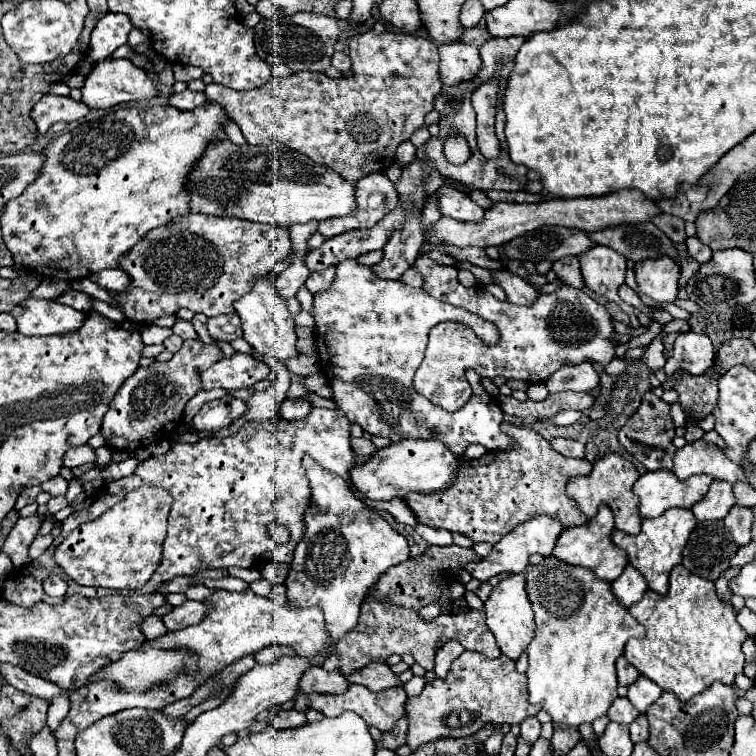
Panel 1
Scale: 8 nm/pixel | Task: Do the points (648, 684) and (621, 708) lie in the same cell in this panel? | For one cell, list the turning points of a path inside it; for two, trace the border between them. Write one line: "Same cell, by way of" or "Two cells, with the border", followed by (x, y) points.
Two cells, with the border (627, 698), (630, 700), (630, 703), (632, 703), (632, 705), (636, 707), (638, 711), (640, 711), (641, 714)

